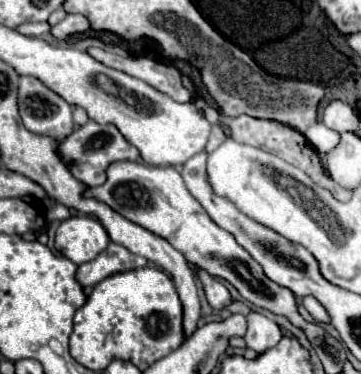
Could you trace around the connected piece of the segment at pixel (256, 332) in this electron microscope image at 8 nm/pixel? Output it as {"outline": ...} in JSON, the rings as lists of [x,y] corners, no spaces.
{"outline":[[[248,313],[248,333],[246,333],[246,347],[254,349],[256,353],[264,353],[270,347],[274,347],[282,339],[280,327],[266,319],[260,313]]]}

